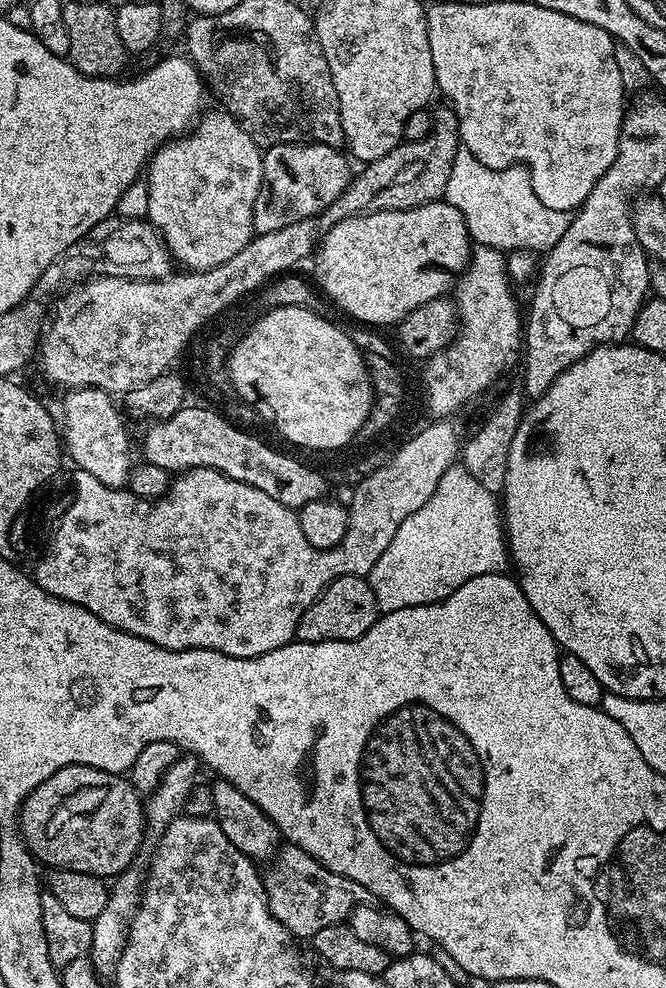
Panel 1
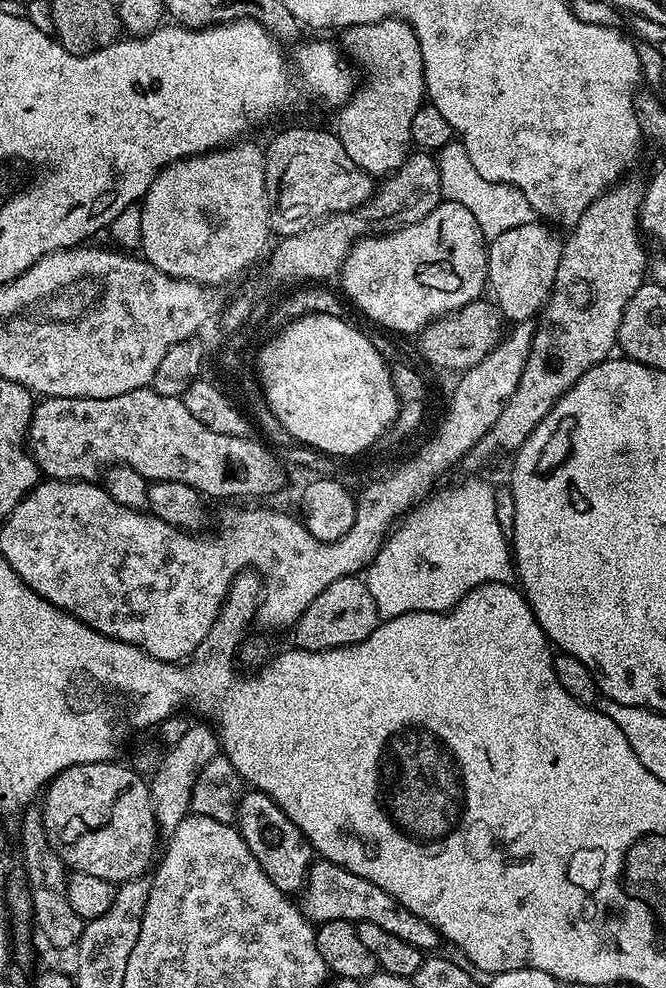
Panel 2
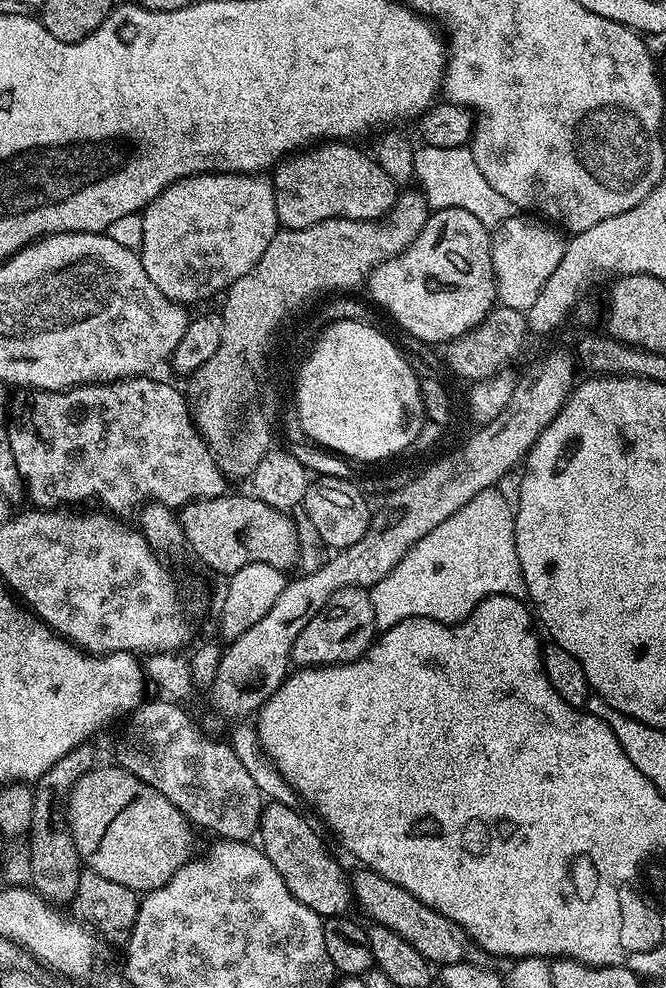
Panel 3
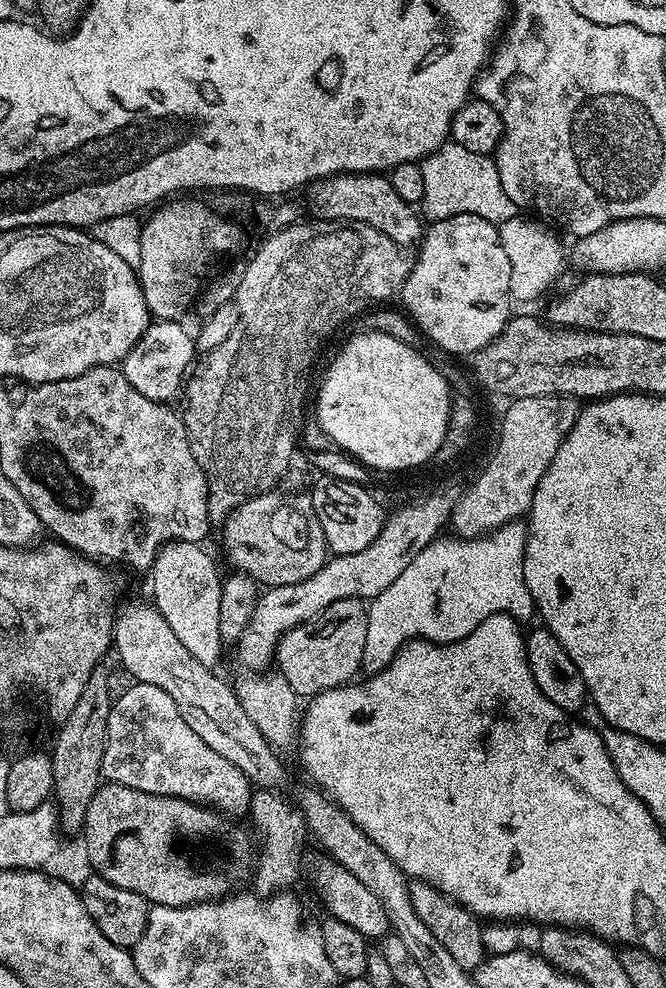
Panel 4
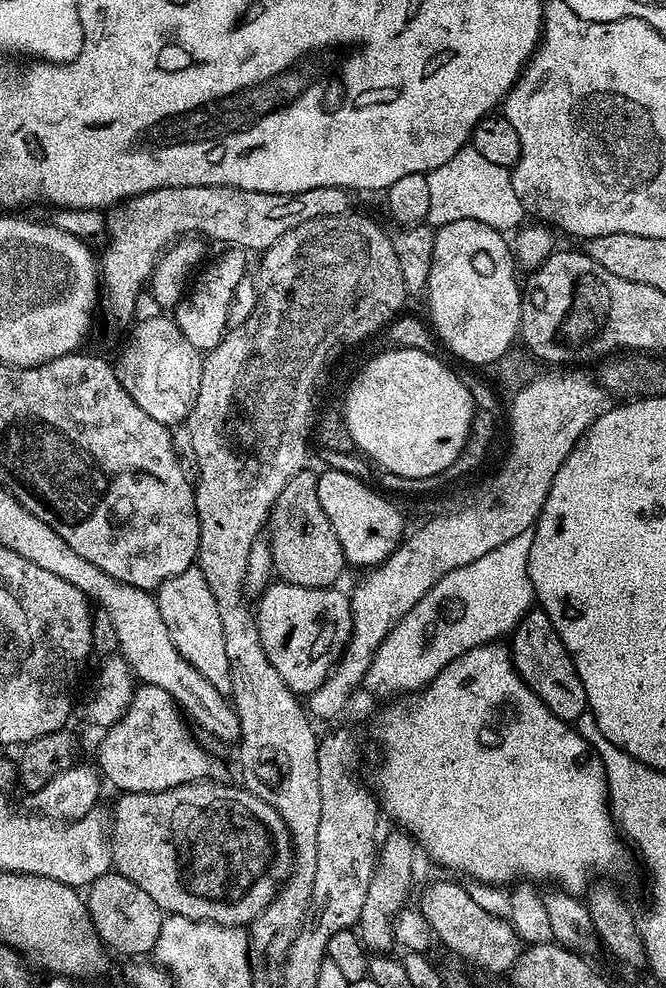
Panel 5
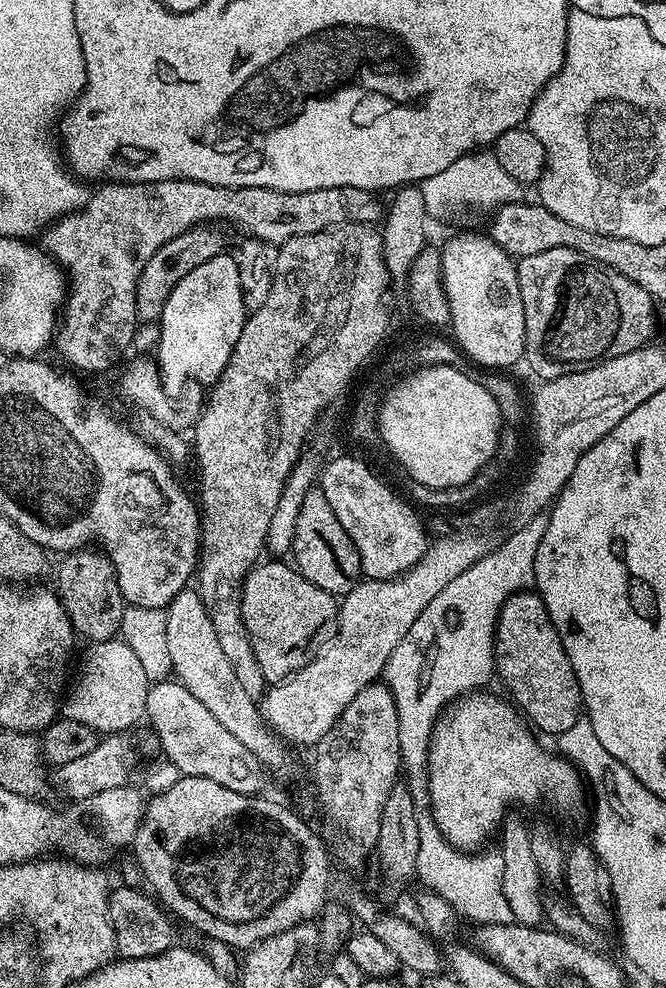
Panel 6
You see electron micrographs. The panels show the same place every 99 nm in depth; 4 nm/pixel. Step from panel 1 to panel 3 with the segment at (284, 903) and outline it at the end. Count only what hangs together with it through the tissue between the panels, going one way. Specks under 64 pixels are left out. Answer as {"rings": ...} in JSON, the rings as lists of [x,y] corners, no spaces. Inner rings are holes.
{"rings":[[[360,866],[357,869],[350,876],[352,899],[355,907],[360,907],[372,924],[386,926],[394,930],[394,934],[406,938],[406,942],[410,942],[410,946],[414,946],[414,950],[418,950],[418,954],[425,956],[433,966],[453,964],[469,955],[470,941],[458,922],[452,922],[438,910],[426,906],[426,902],[414,898],[410,890],[382,878],[369,868]]]}

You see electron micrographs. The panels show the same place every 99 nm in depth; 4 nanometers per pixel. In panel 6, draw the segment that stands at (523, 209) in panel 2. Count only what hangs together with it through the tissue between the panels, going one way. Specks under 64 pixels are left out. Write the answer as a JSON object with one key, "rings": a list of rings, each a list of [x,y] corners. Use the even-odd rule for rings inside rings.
{"rings":[[[495,151],[467,152],[458,162],[450,162],[446,170],[420,181],[418,185],[426,202],[429,217],[448,216],[455,208],[489,208],[495,210],[503,204],[514,204],[521,199],[522,185],[514,182],[498,162]]]}

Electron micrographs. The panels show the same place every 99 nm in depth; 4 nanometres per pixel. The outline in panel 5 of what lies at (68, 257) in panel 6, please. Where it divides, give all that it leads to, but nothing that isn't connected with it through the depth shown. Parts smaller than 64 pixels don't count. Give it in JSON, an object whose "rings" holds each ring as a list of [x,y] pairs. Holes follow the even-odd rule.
{"rings":[[[178,186],[150,190],[146,194],[138,194],[124,200],[107,213],[108,245],[105,246],[104,253],[101,251],[98,256],[102,281],[102,316],[104,312],[105,322],[112,328],[127,329],[137,319],[136,303],[140,300],[140,291],[143,288],[145,291],[152,275],[152,268],[169,244],[195,234],[209,241],[217,240],[218,243],[224,244],[223,246],[243,248],[249,253],[260,254],[265,248],[274,246],[274,242],[278,242],[278,238],[282,238],[286,230],[294,230],[294,226],[302,226],[302,222],[310,222],[314,218],[345,215],[349,211],[348,196],[350,196],[349,189],[334,186],[318,186],[314,190],[291,192],[289,196],[230,186]]]}

